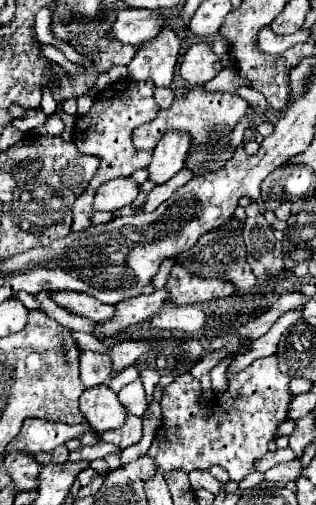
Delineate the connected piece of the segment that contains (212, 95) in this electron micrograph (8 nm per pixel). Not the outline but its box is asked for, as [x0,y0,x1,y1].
[133,86,249,152]

